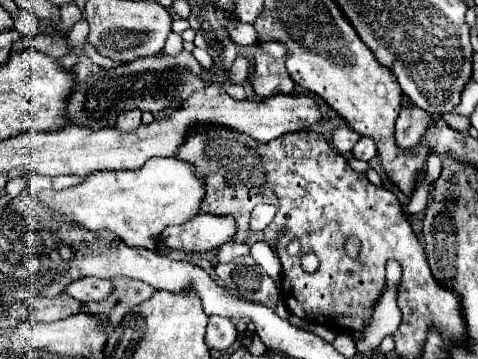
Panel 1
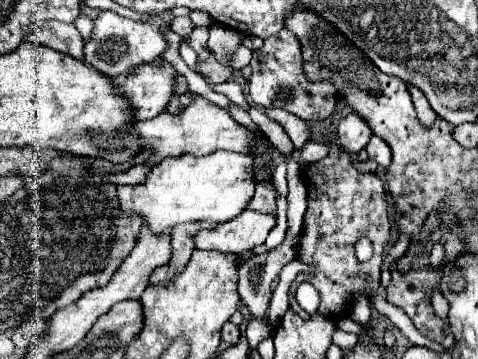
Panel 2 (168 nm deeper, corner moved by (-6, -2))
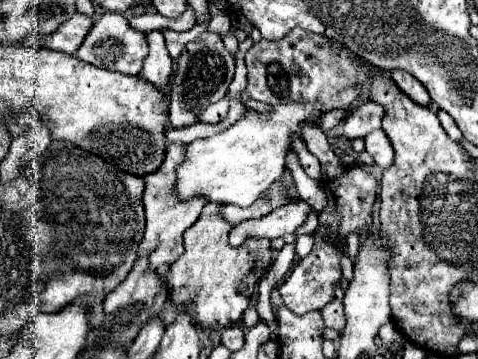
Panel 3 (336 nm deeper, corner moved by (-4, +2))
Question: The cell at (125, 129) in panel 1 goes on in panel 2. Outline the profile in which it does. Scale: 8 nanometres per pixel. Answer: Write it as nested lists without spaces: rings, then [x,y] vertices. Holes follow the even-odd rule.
[[[142,64],[136,68],[136,72],[126,76],[122,90],[130,100],[138,120],[150,120],[166,110],[174,94],[174,78],[176,70],[170,64]]]

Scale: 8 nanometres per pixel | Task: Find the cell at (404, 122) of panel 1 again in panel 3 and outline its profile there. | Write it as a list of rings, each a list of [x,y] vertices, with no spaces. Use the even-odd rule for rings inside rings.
[[[394,70],[392,72],[392,80],[396,82],[396,86],[402,90],[402,92],[406,92],[414,102],[418,102],[420,106],[428,106],[430,104],[430,96],[428,96],[428,92],[426,92],[426,88],[414,78],[414,76],[410,76],[408,72],[404,72],[404,70]]]

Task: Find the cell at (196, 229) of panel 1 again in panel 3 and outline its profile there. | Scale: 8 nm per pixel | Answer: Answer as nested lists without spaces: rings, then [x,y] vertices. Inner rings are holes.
[[[302,200],[284,204],[282,208],[274,208],[274,212],[256,218],[244,220],[230,230],[230,246],[242,246],[246,238],[280,238],[284,234],[294,234],[298,226],[304,224],[310,206]]]

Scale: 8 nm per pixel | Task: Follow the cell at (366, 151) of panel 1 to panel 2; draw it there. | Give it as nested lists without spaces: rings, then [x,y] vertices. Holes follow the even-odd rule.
[[[372,136],[372,140],[368,142],[366,150],[368,150],[368,156],[370,156],[372,160],[376,160],[376,162],[378,162],[382,168],[388,168],[388,166],[390,166],[390,162],[392,162],[390,146],[388,146],[388,144],[386,144],[382,138]]]

